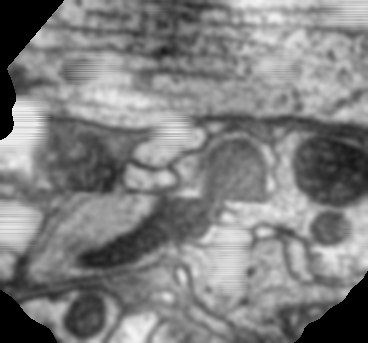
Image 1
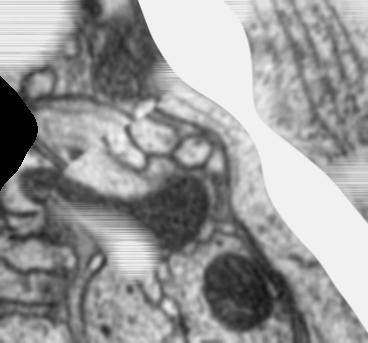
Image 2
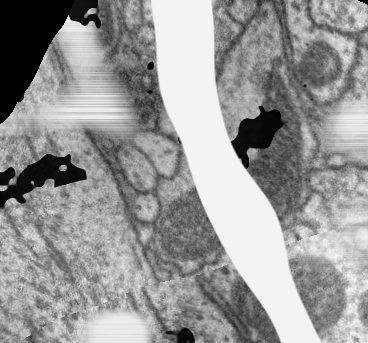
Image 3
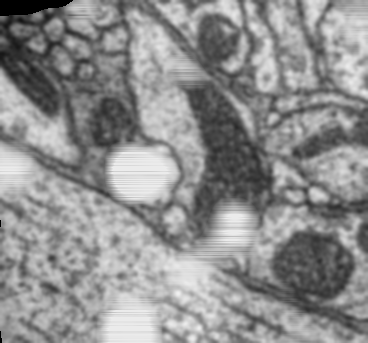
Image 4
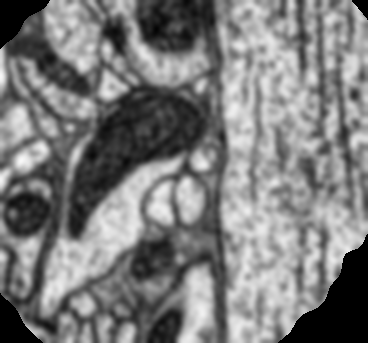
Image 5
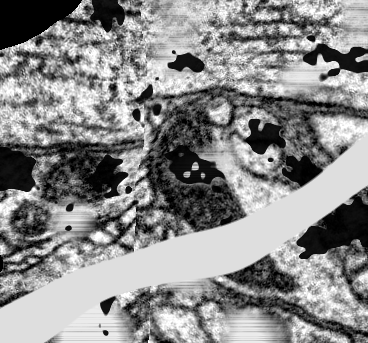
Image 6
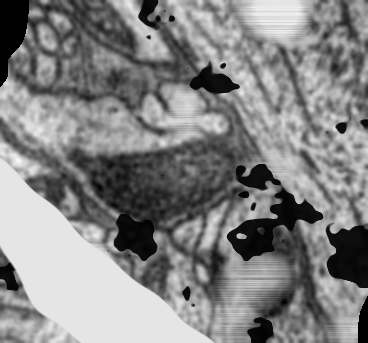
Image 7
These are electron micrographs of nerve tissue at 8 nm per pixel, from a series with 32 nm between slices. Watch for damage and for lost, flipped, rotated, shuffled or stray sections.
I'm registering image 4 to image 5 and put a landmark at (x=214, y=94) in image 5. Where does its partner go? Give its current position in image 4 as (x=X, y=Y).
(x=224, y=263)

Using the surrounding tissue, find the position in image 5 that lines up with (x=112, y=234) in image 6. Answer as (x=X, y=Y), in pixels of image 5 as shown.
(x=111, y=62)

